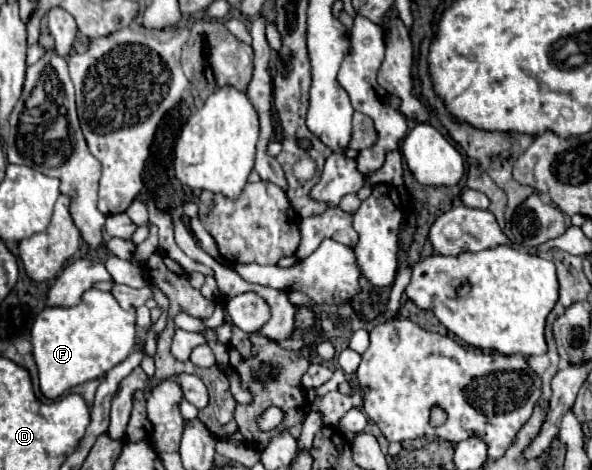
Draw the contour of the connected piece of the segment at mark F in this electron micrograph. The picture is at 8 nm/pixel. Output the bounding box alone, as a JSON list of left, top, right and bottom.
[32,288,136,400]

